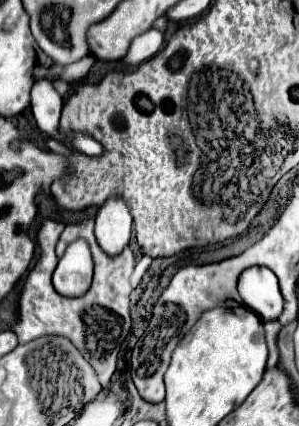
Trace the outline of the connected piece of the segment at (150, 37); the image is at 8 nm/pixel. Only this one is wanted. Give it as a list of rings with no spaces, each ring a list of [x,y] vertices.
[[[149,29],[147,33],[135,37],[135,41],[131,43],[131,49],[127,53],[127,57],[123,57],[123,61],[127,65],[139,65],[143,61],[147,61],[149,57],[153,57],[163,45],[163,31],[159,29]]]

